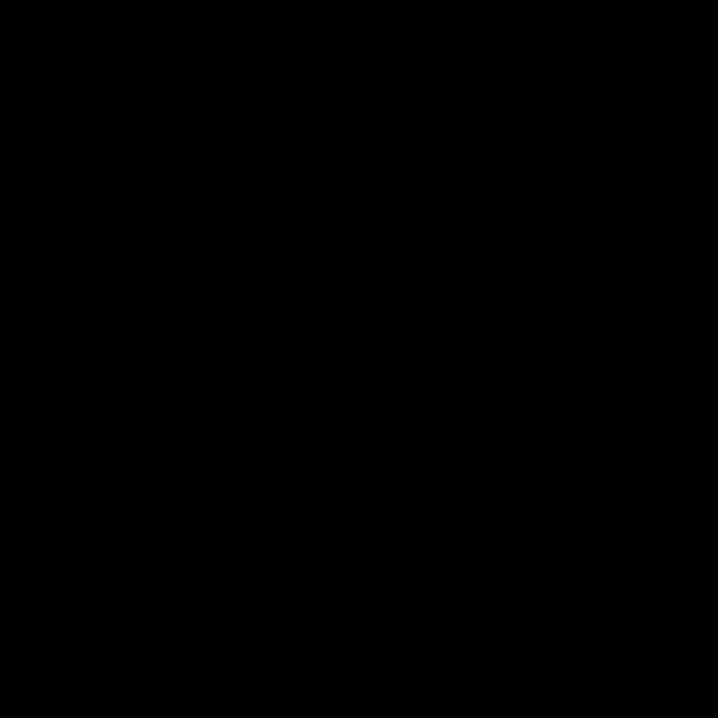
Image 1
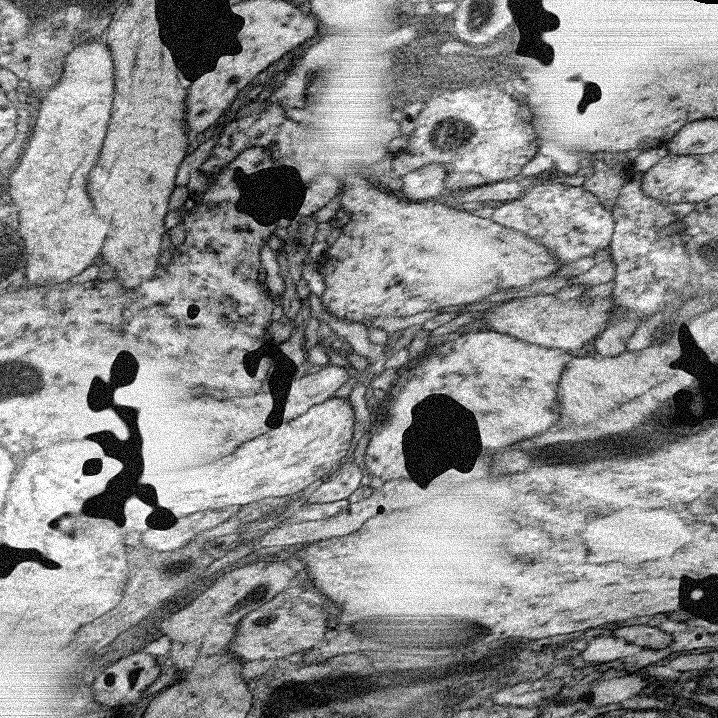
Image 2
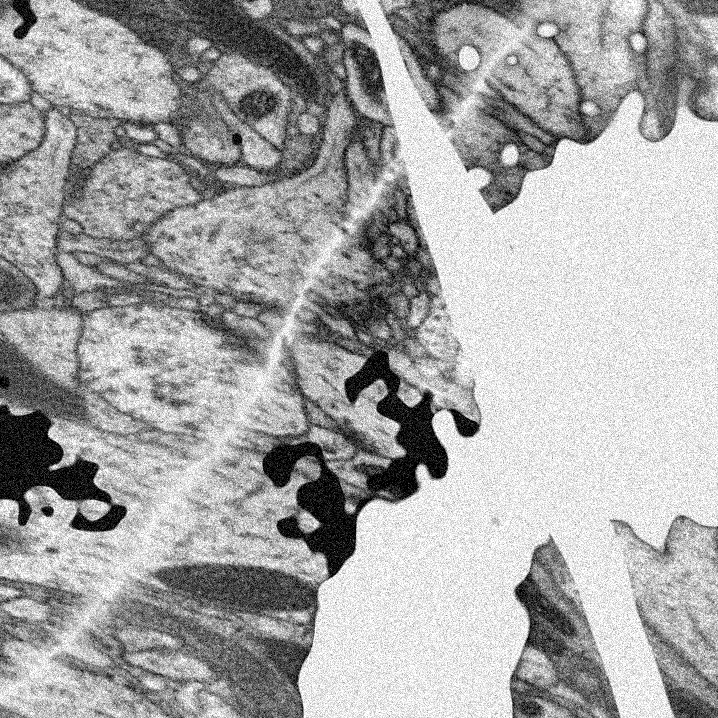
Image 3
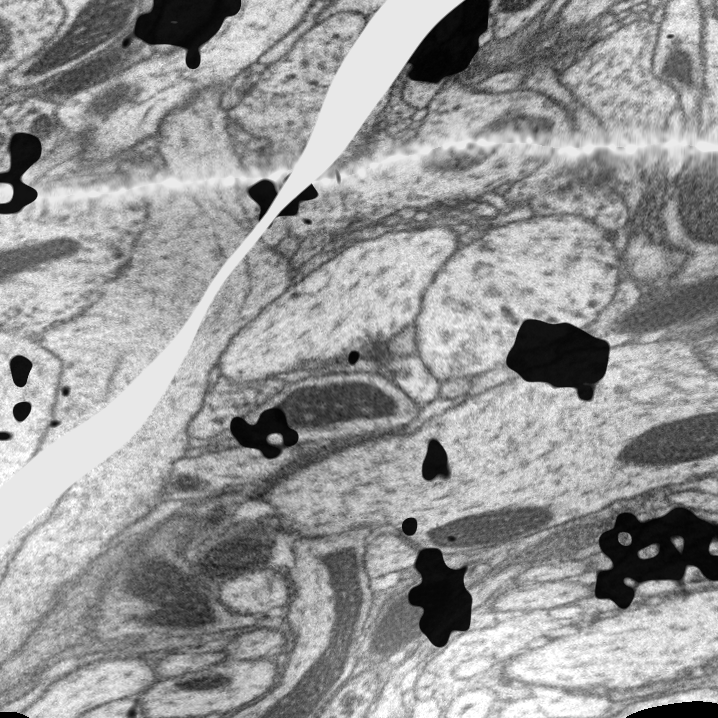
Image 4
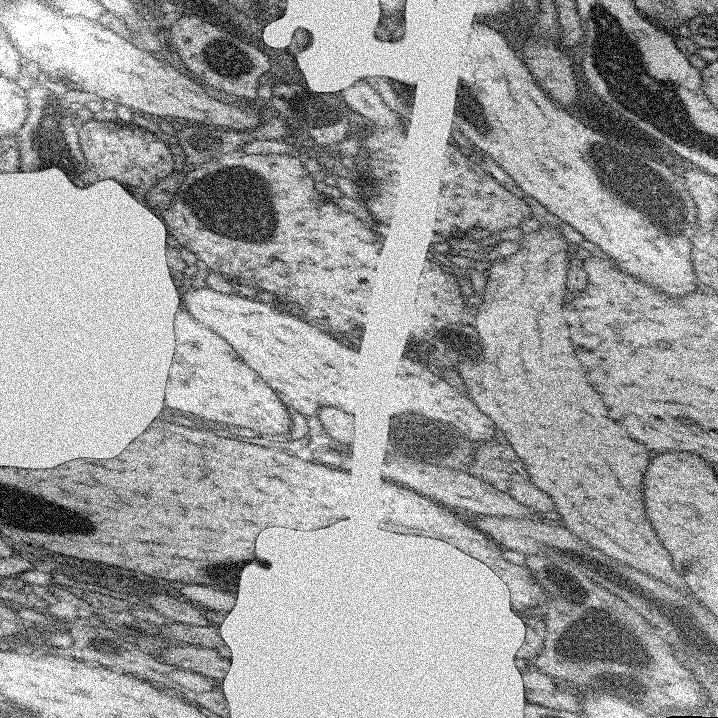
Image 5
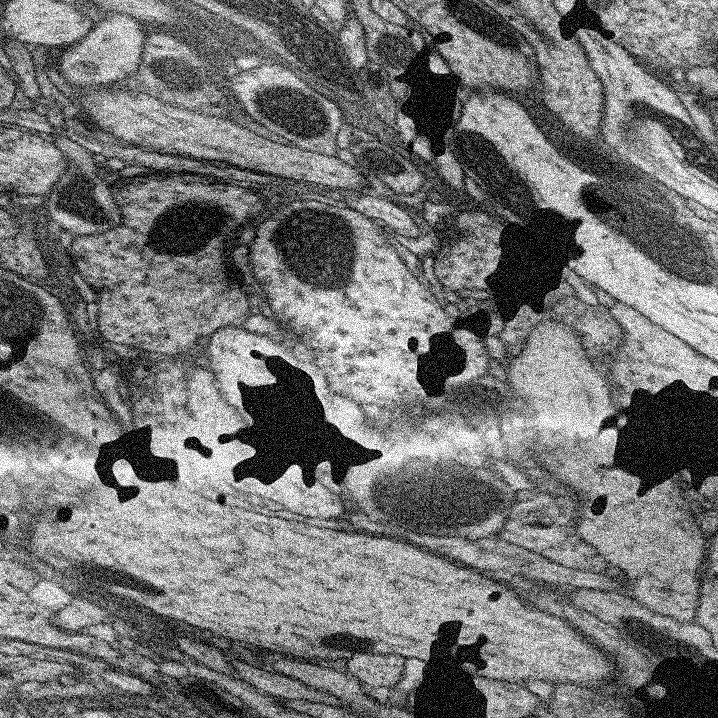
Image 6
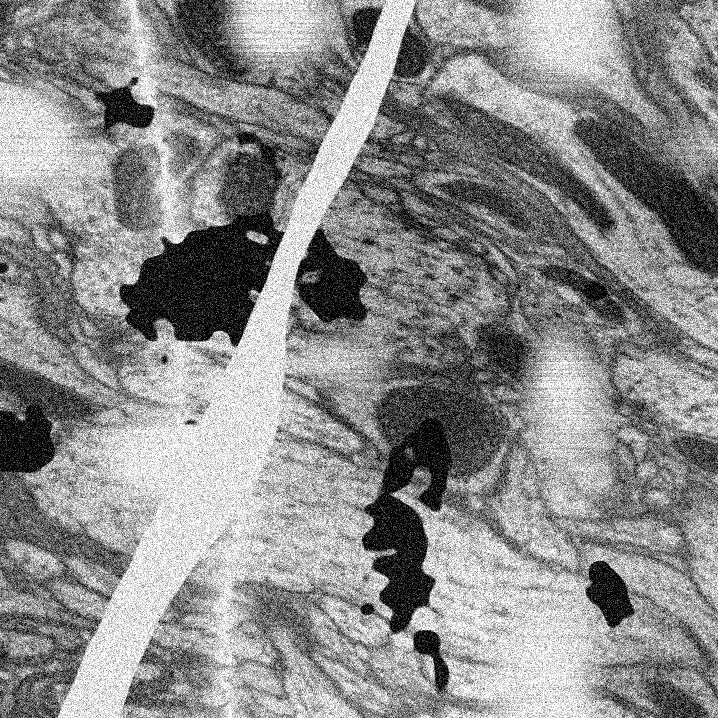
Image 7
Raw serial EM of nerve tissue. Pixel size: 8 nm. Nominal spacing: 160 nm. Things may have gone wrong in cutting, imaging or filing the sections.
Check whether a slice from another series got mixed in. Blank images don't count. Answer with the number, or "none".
none

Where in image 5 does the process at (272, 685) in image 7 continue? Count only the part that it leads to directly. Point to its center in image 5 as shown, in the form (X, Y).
(206, 661)

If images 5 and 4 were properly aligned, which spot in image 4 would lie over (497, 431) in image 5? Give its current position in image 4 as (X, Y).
(226, 352)

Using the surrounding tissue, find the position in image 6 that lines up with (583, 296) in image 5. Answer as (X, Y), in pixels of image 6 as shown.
(614, 339)

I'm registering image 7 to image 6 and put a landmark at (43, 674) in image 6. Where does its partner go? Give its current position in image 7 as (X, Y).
(1, 645)

